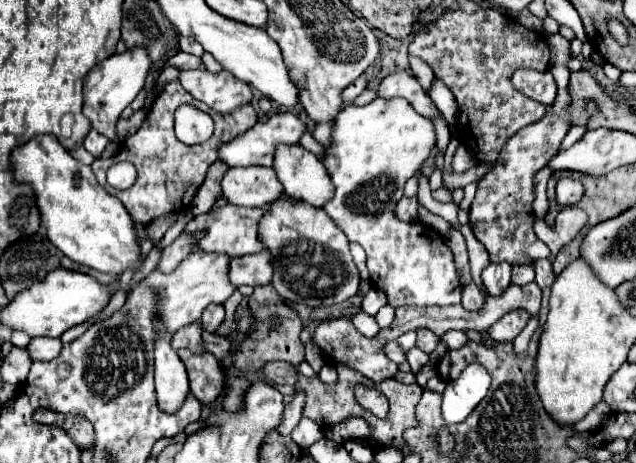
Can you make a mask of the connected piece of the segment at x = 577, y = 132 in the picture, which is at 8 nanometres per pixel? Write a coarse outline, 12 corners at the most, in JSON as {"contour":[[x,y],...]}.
{"contour":[[572,126],[562,142],[562,150],[582,138],[588,128]]}

